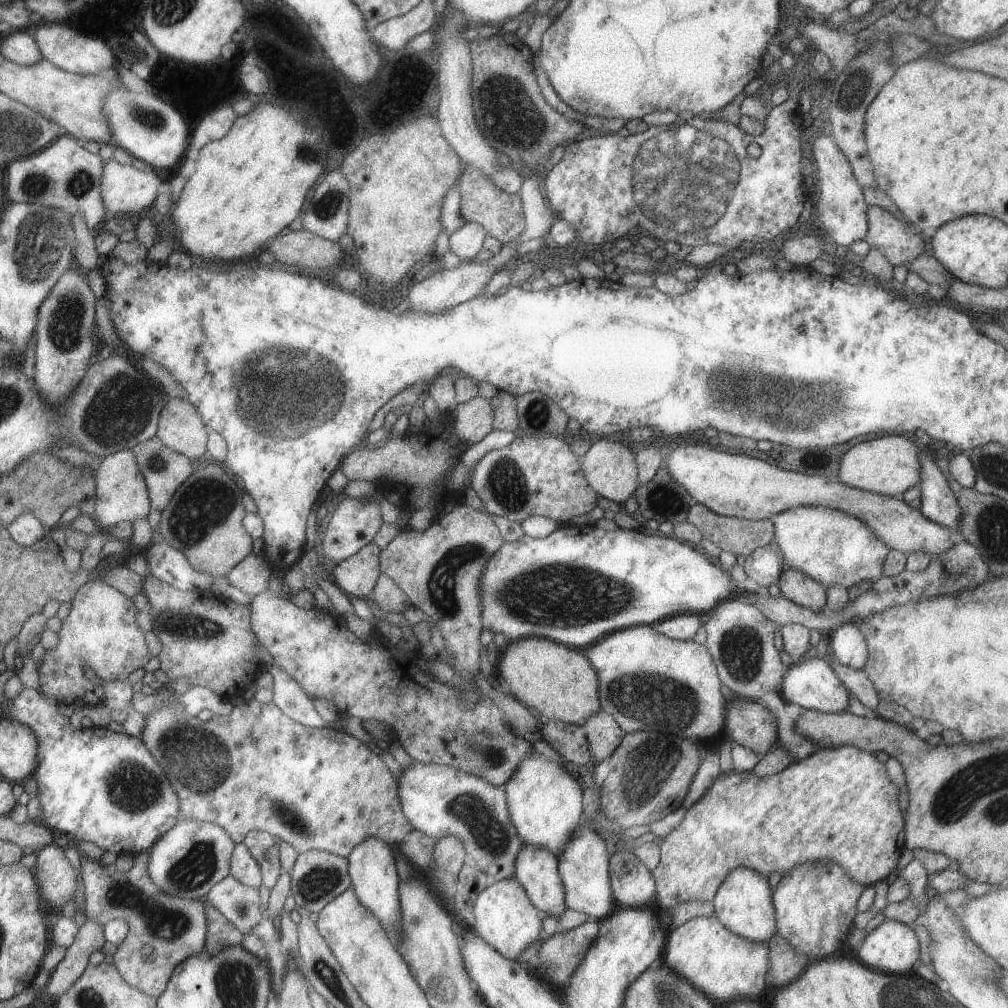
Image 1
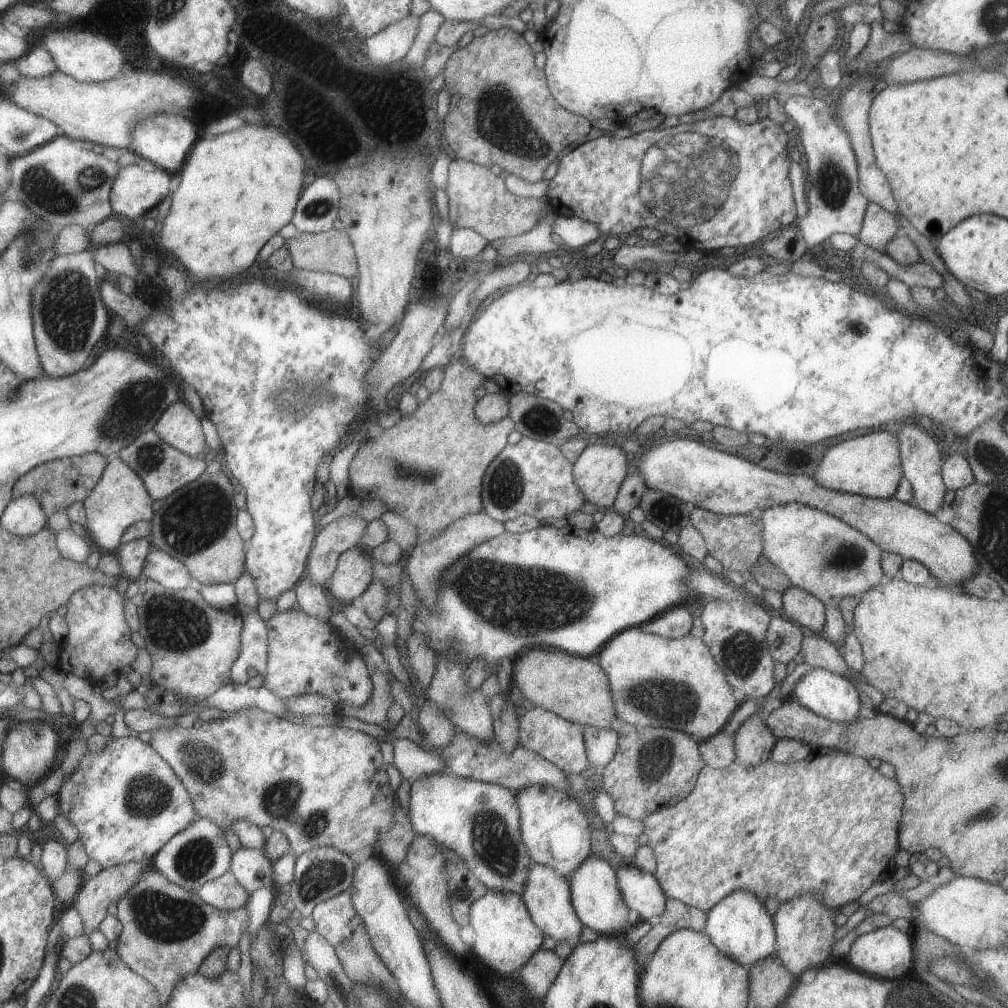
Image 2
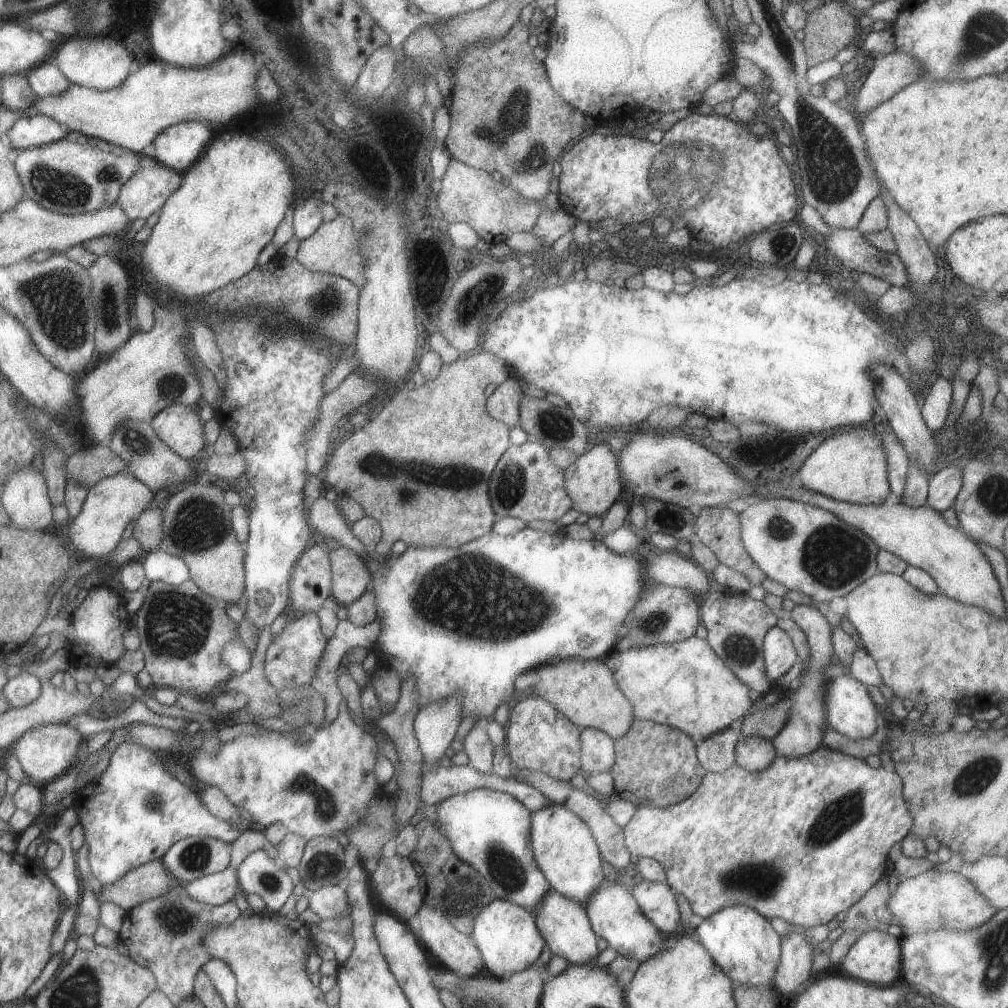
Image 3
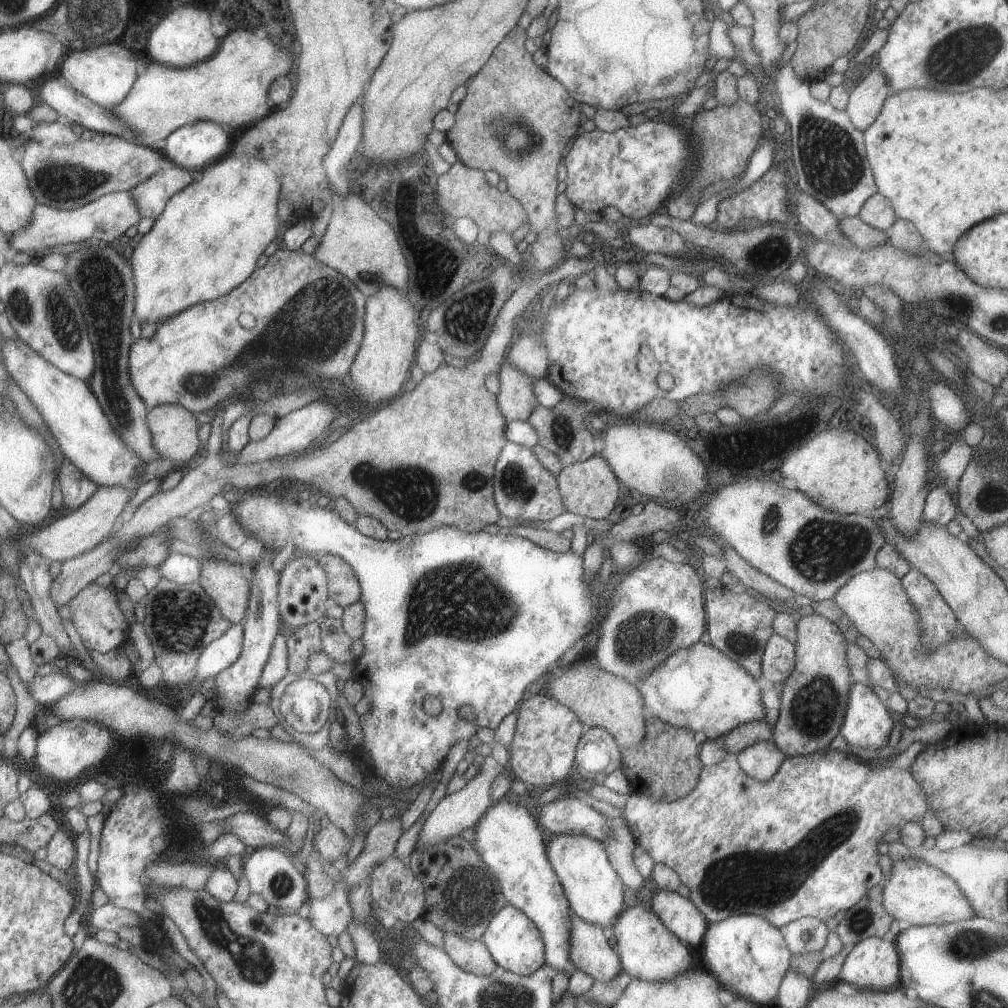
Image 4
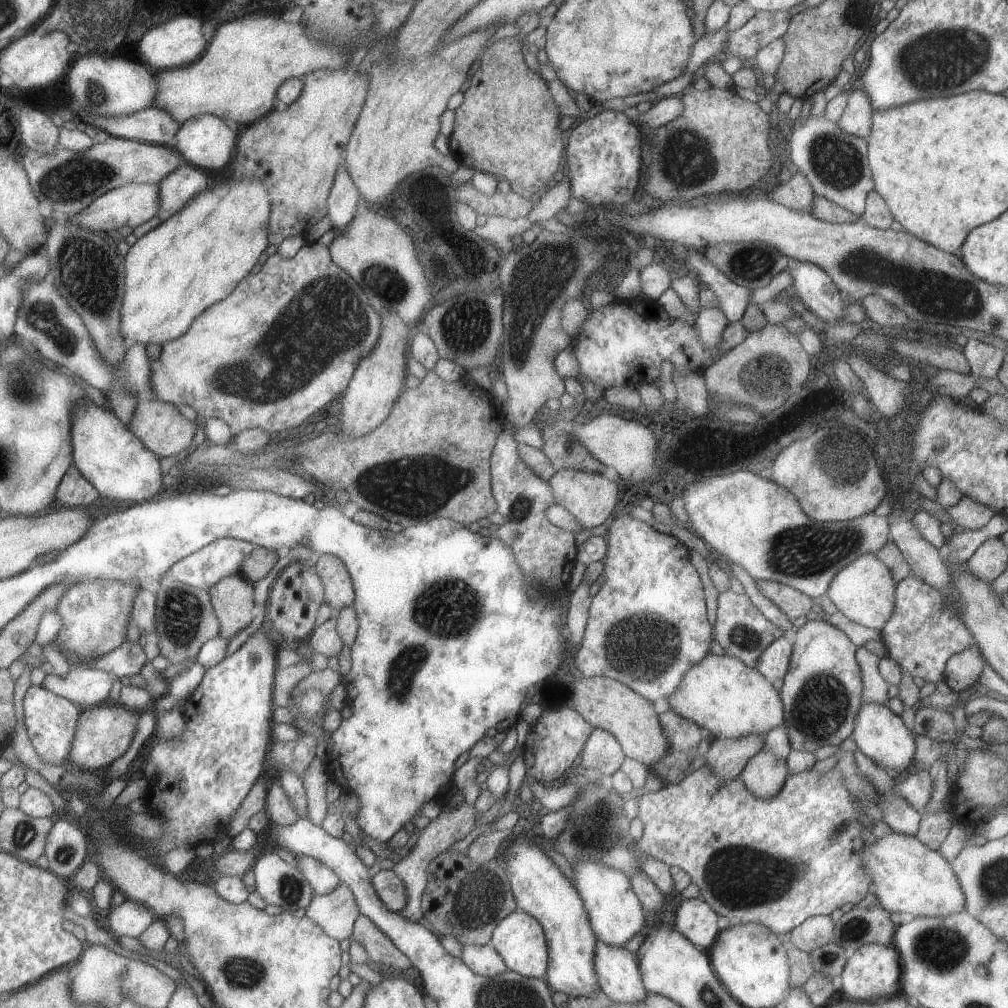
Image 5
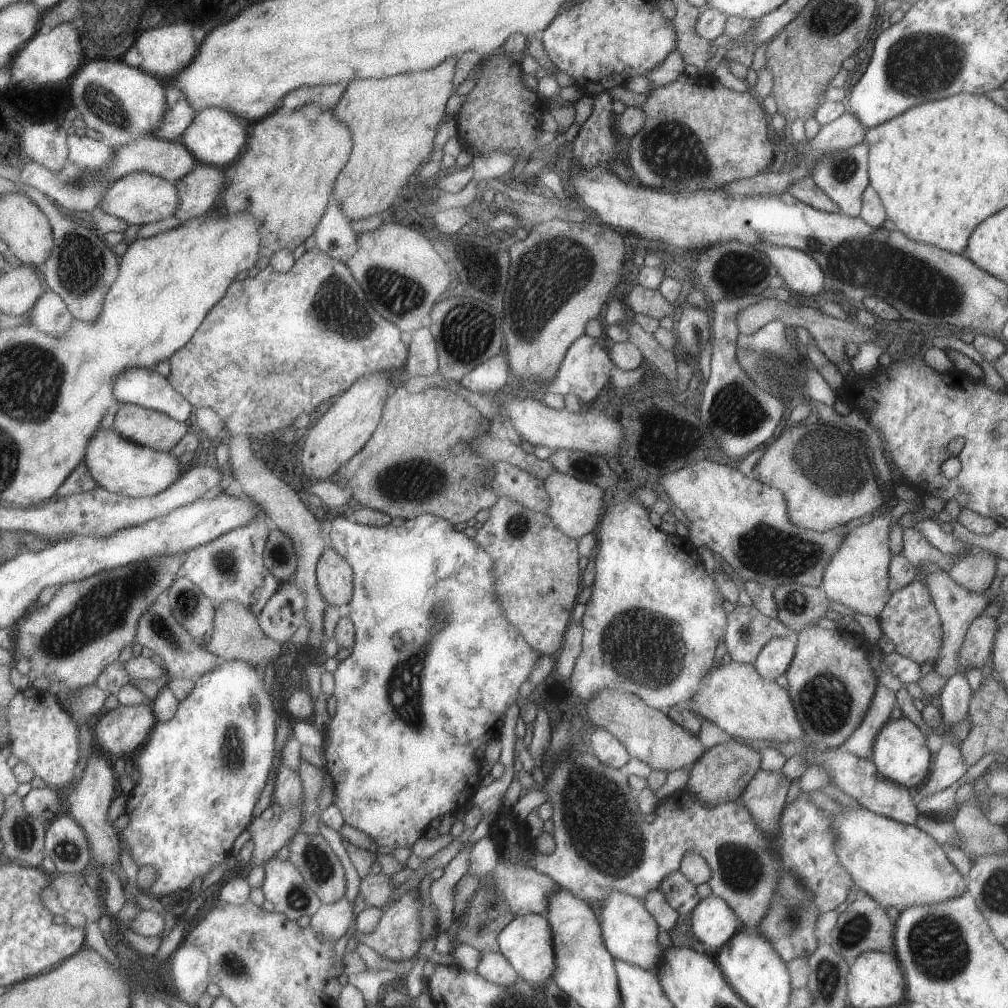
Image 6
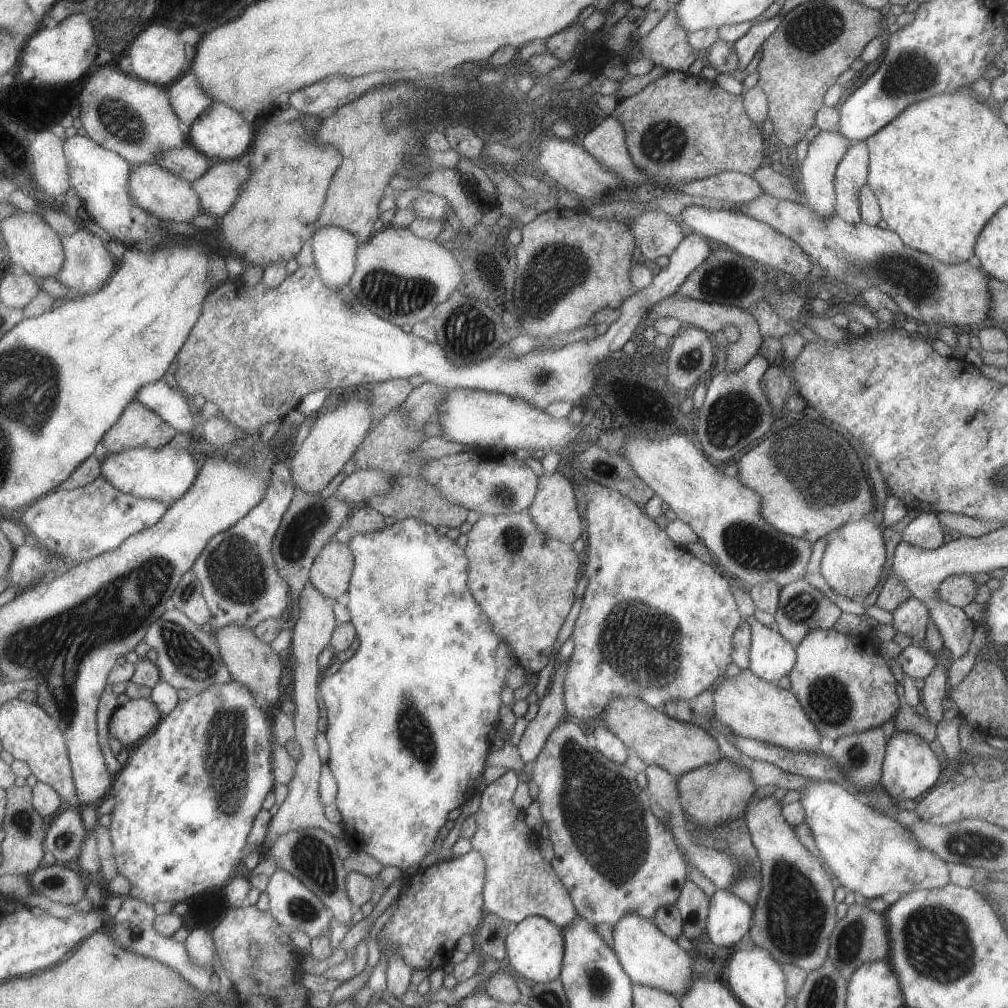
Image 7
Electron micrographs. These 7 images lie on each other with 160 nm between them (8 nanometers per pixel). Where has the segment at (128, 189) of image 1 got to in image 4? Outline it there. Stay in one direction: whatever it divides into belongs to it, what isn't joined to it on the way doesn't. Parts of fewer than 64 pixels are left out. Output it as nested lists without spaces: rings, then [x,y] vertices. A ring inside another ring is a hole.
[[[174,165],[169,169],[159,169],[127,192],[135,201],[140,218],[154,219],[161,214],[167,199],[191,181],[187,169]]]

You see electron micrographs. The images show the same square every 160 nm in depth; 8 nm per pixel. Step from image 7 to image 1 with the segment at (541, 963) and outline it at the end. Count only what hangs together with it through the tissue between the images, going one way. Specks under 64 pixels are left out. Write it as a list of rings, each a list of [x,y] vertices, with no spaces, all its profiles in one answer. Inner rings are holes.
[[[514,876],[486,886],[474,900],[473,914],[471,929],[506,959],[514,960],[524,948],[543,934],[541,912],[530,902]]]

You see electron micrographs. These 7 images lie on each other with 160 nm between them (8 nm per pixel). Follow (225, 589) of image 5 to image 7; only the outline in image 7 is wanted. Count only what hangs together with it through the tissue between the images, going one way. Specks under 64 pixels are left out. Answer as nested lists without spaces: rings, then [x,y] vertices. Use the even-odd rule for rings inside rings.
[[[229,624],[219,628],[217,632],[212,633],[215,638],[221,660],[225,664],[232,680],[241,684],[243,688],[247,688],[247,692],[251,696],[261,693],[265,700],[269,702],[269,706],[275,704],[281,694],[281,687],[279,686],[281,664],[279,662],[278,654],[273,654],[269,644],[260,642],[255,638],[252,630],[241,628],[239,624]]]

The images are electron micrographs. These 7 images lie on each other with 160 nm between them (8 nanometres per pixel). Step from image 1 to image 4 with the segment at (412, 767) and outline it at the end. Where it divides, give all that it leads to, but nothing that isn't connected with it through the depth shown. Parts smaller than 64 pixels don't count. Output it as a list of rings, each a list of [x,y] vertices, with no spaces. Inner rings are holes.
[[[507,796],[491,801],[472,826],[470,852],[475,852],[497,879],[499,892],[507,904],[514,906],[539,929],[544,944],[544,964],[551,973],[574,971],[569,960],[569,917],[572,913],[563,889],[545,856],[544,833],[537,828],[531,814]]]

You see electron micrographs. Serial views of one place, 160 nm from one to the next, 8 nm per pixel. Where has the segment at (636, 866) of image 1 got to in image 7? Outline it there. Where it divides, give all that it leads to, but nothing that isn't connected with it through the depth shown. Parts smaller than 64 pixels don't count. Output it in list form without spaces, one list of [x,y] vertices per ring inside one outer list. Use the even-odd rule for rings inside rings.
[[[725,889],[710,896],[705,933],[717,946],[731,947],[749,930],[752,908]]]

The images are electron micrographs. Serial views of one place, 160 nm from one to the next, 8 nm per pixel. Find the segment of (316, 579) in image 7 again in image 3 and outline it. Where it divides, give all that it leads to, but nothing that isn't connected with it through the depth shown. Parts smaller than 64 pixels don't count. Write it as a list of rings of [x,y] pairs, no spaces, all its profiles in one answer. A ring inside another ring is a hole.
[[[335,545],[328,559],[332,574],[330,597],[340,606],[346,606],[369,588],[370,572],[362,558],[347,547]]]

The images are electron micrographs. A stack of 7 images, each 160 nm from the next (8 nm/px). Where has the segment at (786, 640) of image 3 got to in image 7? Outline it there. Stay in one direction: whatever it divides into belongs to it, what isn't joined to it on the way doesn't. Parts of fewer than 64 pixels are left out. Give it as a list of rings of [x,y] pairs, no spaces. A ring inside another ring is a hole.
[[[753,616],[744,622],[750,627],[749,672],[763,682],[777,684],[793,668],[796,648],[773,627],[762,626]]]

